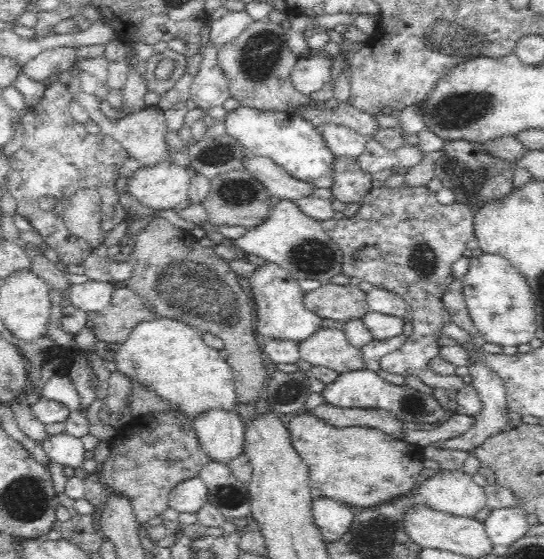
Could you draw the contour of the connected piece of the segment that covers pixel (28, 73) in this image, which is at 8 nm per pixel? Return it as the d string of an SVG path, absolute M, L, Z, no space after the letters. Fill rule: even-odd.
M62 46L48 52L42 52L40 56L28 61L23 66L24 78L29 83L40 83L50 76L74 68L77 62L78 47Z

